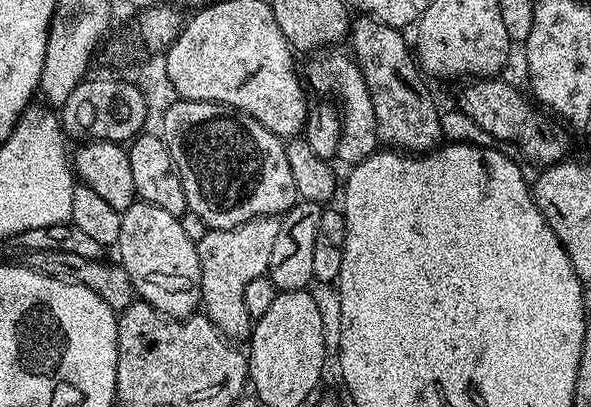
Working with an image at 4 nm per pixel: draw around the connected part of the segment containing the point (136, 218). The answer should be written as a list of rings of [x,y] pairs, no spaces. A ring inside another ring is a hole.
[[[135,202],[121,209],[117,263],[128,274],[135,297],[165,316],[189,313],[196,304],[194,245],[195,241],[186,237],[181,221],[168,210],[160,210],[160,206]]]

